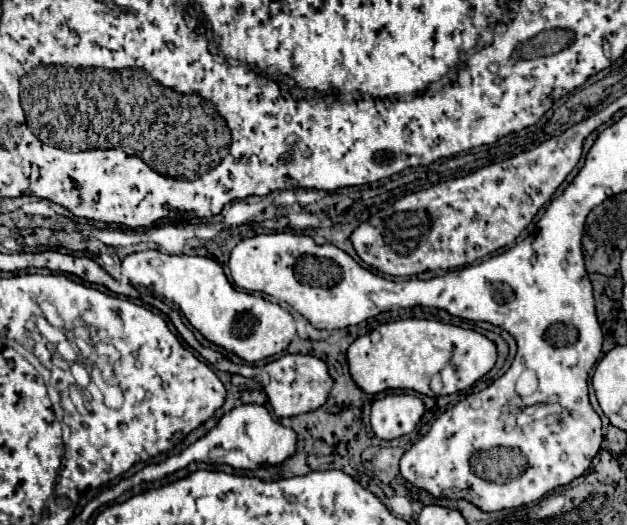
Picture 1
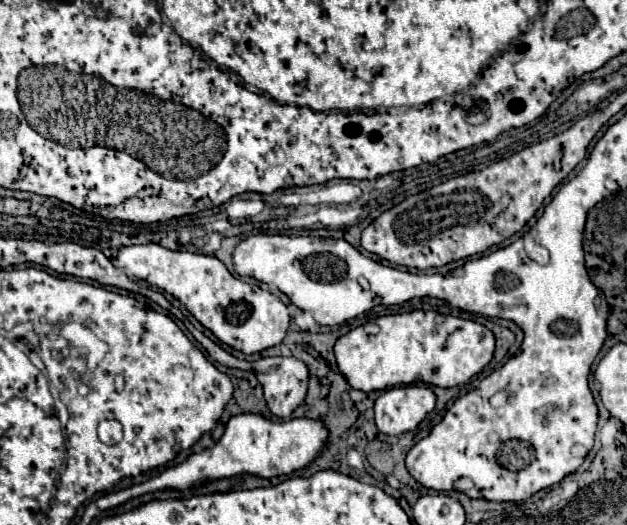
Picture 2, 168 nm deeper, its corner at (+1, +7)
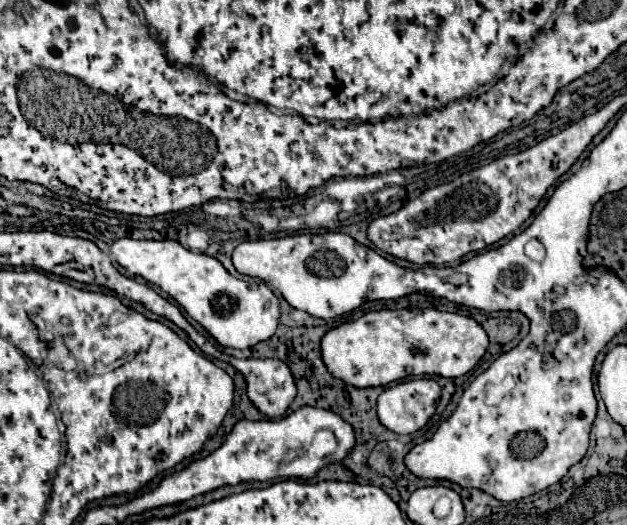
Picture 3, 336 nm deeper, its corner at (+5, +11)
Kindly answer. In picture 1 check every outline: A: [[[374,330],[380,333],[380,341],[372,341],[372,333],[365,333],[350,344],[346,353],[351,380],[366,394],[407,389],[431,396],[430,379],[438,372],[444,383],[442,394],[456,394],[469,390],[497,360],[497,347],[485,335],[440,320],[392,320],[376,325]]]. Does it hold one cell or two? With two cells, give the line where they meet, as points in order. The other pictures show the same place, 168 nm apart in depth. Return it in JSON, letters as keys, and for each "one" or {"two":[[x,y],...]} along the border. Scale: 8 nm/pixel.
{"A":"one"}

